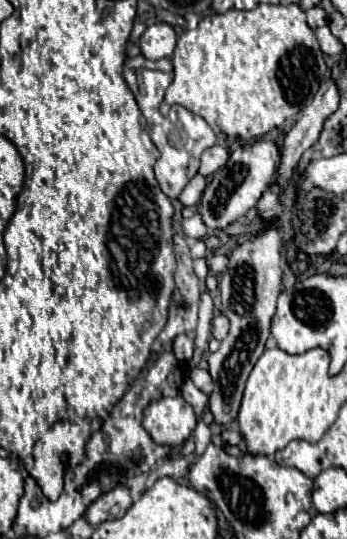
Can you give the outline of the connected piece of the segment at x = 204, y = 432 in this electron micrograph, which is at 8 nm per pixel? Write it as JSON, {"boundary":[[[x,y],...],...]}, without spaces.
{"boundary":[[[202,417],[198,419],[198,425],[194,429],[194,443],[196,443],[196,457],[200,457],[204,453],[204,449],[208,447],[210,443],[210,427],[202,421]]]}

